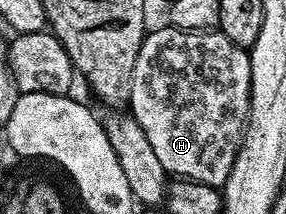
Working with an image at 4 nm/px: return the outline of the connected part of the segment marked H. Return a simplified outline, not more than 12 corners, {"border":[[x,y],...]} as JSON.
{"border":[[151,30],[130,116],[165,173],[223,187],[249,50]]}

